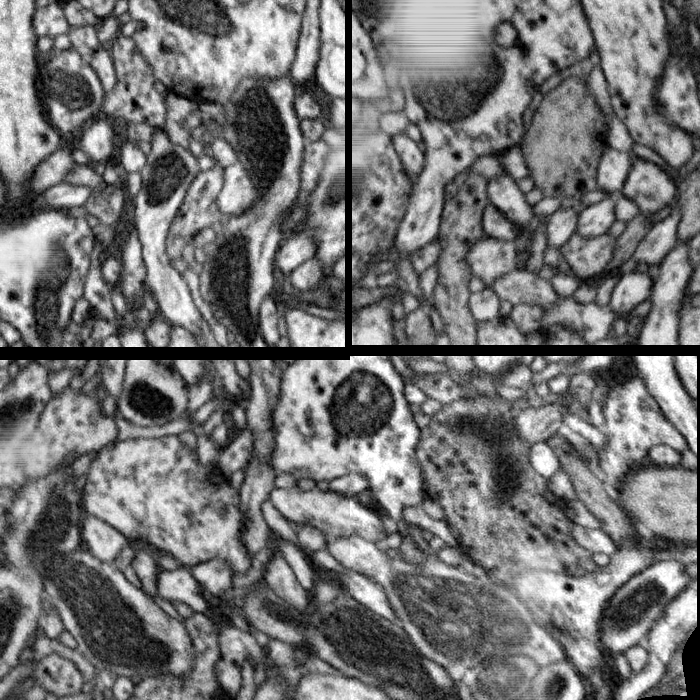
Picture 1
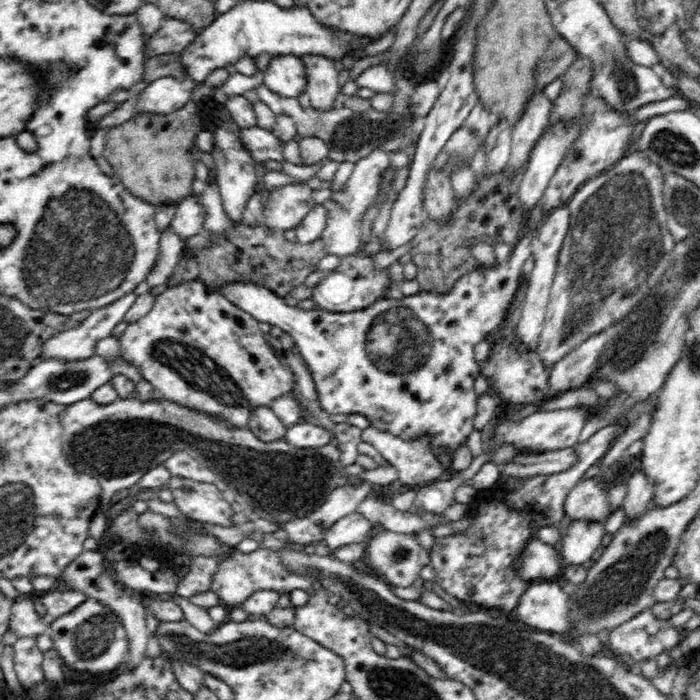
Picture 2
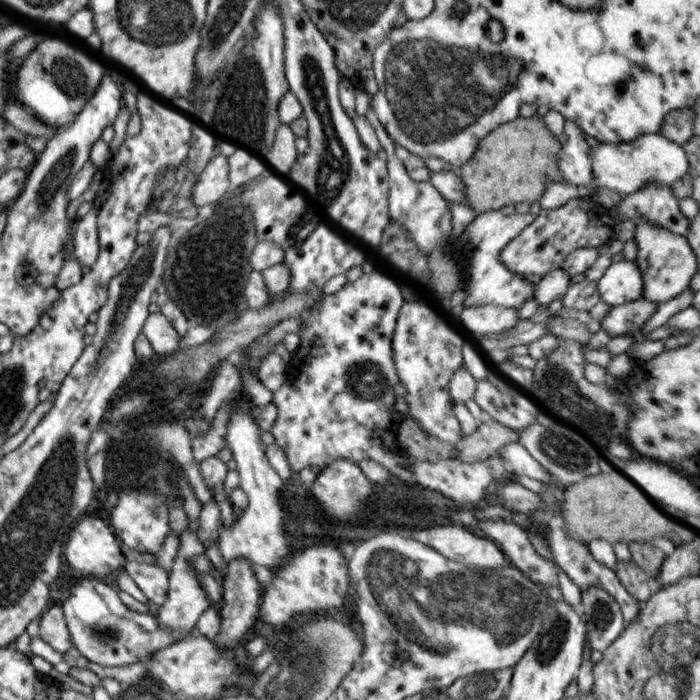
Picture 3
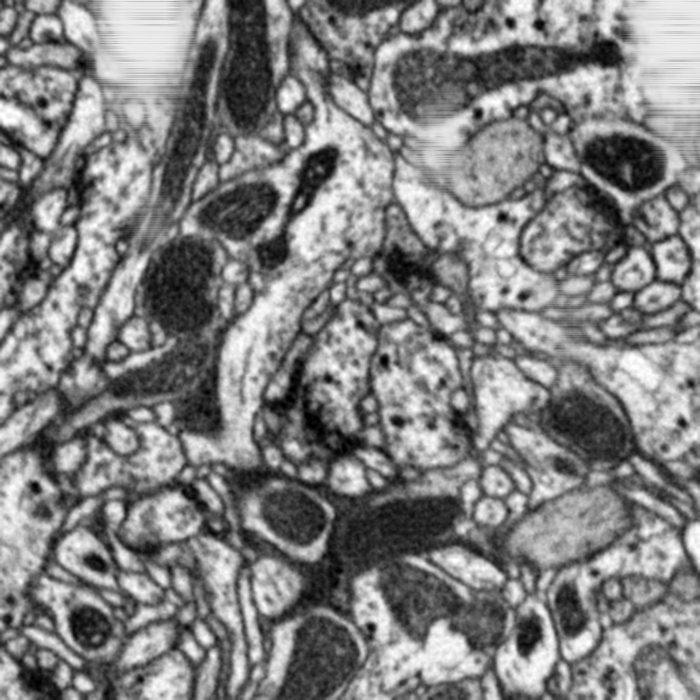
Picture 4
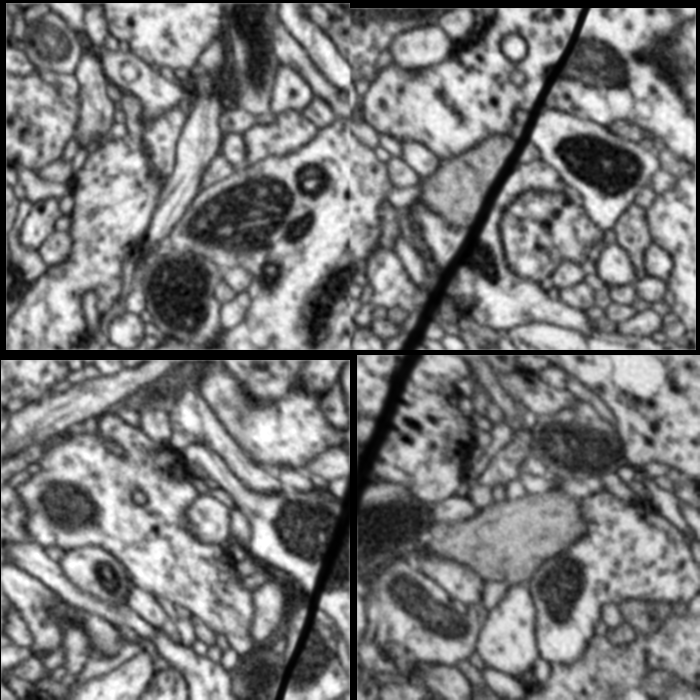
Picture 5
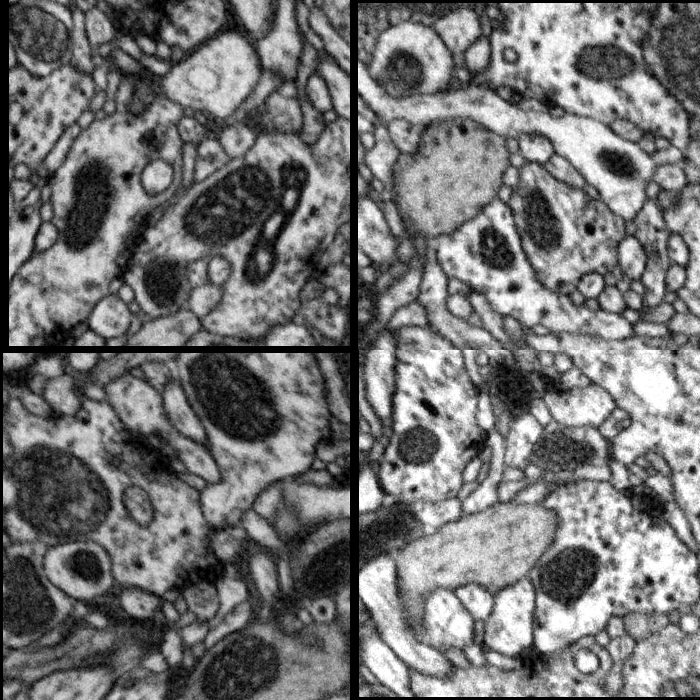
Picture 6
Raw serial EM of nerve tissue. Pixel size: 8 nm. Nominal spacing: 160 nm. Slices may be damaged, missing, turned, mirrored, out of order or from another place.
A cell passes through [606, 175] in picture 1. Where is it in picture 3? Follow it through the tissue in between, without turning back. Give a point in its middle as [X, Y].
[576, 161]

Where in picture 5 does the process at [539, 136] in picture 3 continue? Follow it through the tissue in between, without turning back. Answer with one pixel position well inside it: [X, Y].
[472, 191]

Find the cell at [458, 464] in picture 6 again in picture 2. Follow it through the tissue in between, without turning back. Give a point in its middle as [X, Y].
[355, 284]

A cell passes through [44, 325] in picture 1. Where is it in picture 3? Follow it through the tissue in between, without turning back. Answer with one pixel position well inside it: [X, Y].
[14, 283]

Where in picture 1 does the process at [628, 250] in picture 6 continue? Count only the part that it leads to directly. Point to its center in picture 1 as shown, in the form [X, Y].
[634, 288]

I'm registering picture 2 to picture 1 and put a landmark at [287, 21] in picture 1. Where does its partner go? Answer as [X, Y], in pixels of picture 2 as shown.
[25, 406]

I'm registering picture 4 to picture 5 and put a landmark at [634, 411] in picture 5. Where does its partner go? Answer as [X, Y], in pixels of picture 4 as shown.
[636, 410]

